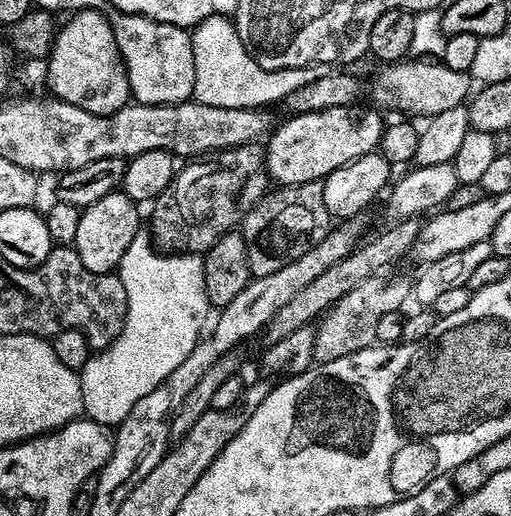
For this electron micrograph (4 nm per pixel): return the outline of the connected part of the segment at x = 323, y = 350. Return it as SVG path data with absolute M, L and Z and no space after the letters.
M373 278L354 286L350 294L342 294L334 307L329 308L315 325L313 361L325 364L334 362L334 358L346 358L346 354L354 354L363 348L371 348L377 343L376 333L381 317L391 311L401 311L404 299L409 299L410 292L400 284L379 284Z

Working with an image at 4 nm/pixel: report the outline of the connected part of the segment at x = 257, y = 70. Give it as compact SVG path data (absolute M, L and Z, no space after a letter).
M211 16L191 29L192 53L194 54L194 90L192 96L199 103L223 108L260 108L267 100L282 102L290 90L314 82L321 69L314 64L305 68L266 70L254 62L236 32L236 25L227 16Z

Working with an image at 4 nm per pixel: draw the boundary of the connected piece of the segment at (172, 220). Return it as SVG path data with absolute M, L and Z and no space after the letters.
M253 142L240 144L236 148L224 148L221 152L205 155L203 158L193 159L179 169L176 178L172 182L170 191L157 196L152 208L152 232L150 240L161 253L164 254L203 254L207 252L222 234L233 231L243 221L244 215L270 188L268 175L268 162L266 148L263 143Z

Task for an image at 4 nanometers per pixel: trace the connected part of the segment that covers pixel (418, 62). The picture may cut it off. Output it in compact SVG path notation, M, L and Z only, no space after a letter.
M408 58L403 62L385 63L381 68L384 69L372 80L372 96L377 100L375 103L381 109L397 108L400 114L409 117L437 116L442 114L442 110L450 110L450 106L464 104L474 84L469 73L450 70L450 66L436 58Z

